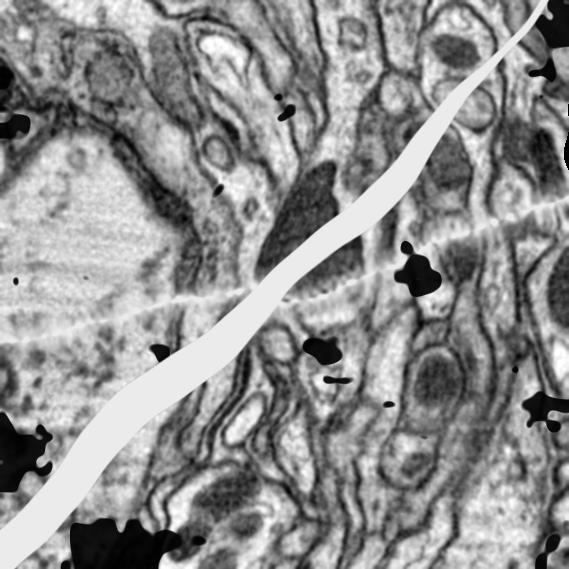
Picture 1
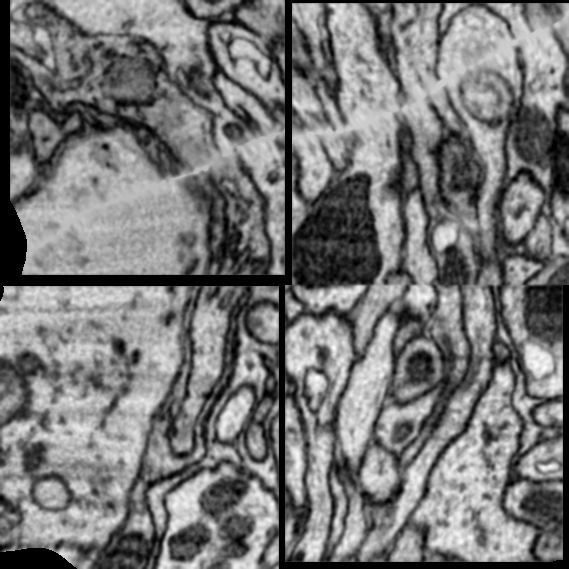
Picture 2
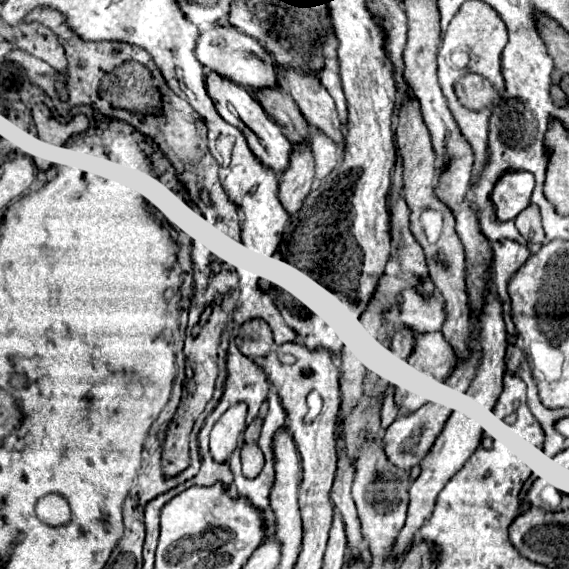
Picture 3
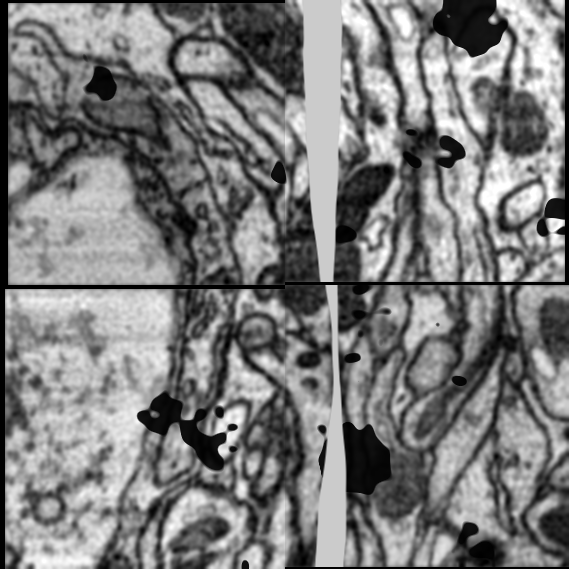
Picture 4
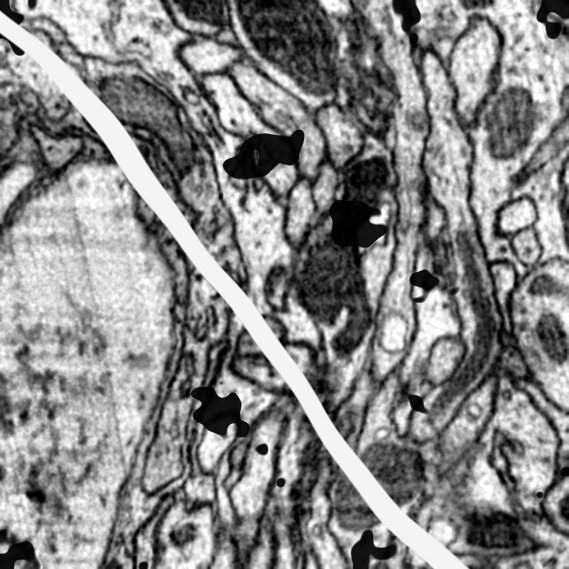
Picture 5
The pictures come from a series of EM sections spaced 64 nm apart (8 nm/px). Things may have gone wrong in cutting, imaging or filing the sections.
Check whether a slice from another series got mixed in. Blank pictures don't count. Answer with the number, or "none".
none

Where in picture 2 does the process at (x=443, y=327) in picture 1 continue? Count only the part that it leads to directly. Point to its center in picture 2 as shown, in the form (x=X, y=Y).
(x=412, y=329)

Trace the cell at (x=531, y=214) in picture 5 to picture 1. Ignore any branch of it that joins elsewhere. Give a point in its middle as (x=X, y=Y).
(x=513, y=190)

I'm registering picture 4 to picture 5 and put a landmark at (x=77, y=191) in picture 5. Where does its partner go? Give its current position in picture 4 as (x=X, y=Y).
(x=73, y=194)

